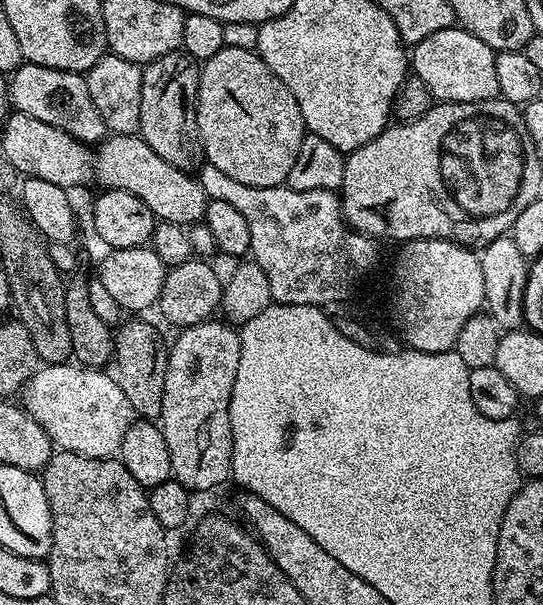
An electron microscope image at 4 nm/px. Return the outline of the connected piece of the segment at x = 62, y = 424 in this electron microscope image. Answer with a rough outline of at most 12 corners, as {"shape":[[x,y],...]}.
{"shape":[[45,364],[23,407],[58,451],[111,458],[135,415],[101,368]]}

